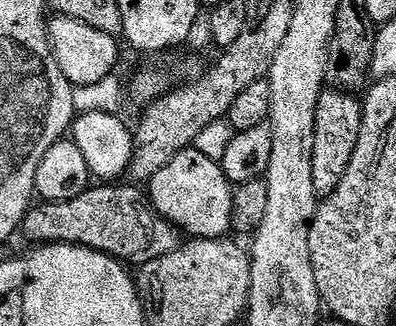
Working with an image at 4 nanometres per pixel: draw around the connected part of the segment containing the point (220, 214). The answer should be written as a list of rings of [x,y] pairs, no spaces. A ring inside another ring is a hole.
[[[188,148],[172,155],[152,176],[149,201],[158,217],[164,218],[184,235],[191,234],[187,236],[192,239],[221,238],[232,229],[232,191],[232,183],[228,182],[222,165],[214,157]]]

